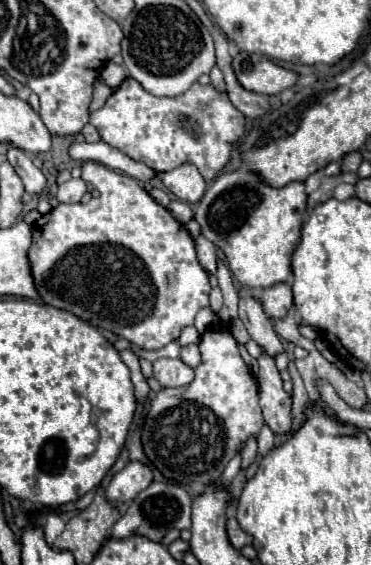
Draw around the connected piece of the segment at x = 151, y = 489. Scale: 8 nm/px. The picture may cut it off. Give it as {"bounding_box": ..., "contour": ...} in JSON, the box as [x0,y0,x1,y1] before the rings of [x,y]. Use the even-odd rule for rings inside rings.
{"bounding_box":[111,482,191,542],"contour":[[[153,482],[143,492],[137,494],[133,504],[127,508],[125,516],[119,518],[119,522],[111,530],[111,538],[127,538],[133,534],[145,536],[153,542],[161,542],[167,530],[183,530],[191,526],[191,496],[187,490],[173,482]]]}

